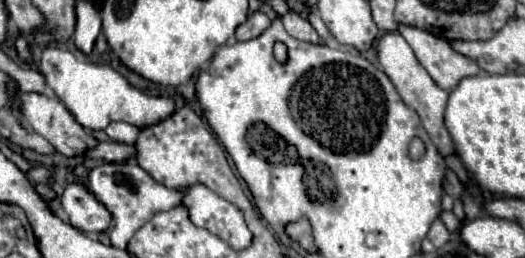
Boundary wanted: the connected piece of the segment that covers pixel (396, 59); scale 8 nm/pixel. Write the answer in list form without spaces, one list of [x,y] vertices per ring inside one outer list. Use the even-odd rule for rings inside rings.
[[[389,32],[385,34],[381,40],[379,40],[379,46],[377,46],[377,52],[379,52],[379,64],[383,68],[383,72],[389,76],[389,80],[395,84],[399,96],[403,98],[403,102],[413,108],[427,134],[431,136],[433,144],[437,146],[439,154],[441,156],[451,156],[455,154],[455,148],[453,148],[453,140],[445,128],[445,120],[443,120],[443,114],[445,114],[445,106],[447,106],[447,92],[443,92],[441,88],[435,88],[435,84],[431,84],[431,76],[427,76],[427,72],[423,72],[423,68],[419,68],[419,62],[415,60],[415,54],[411,52],[411,46],[403,40],[403,36],[399,36],[399,32]]]

